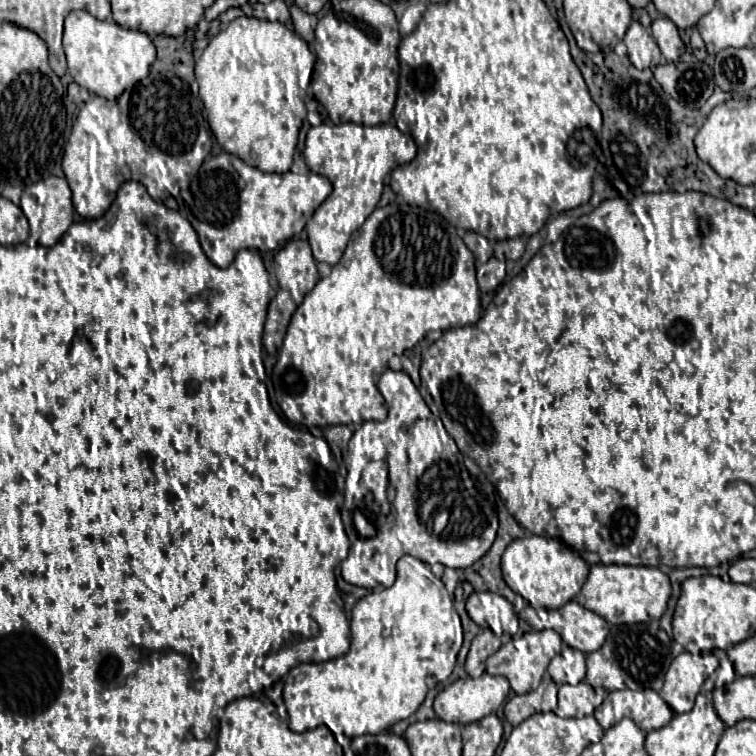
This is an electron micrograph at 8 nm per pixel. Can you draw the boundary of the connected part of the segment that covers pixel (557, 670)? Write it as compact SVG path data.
M563 645L561 653L551 659L547 671L557 685L577 685L585 679L585 655L569 645Z

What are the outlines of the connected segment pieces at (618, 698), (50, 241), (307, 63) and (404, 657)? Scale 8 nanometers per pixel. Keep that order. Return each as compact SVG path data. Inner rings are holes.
M653 689L611 691L595 709L595 719L603 729L613 727L623 717L633 719L643 731L653 731L667 725L673 711Z
M51 175L37 183L33 183L31 187L27 187L21 195L19 206L23 209L25 217L27 217L30 234L26 241L27 245L45 245L51 247L59 241L59 237L69 229L69 225L73 223L73 203L71 203L71 189L67 185L65 179Z
M239 17L215 35L195 65L199 81L199 97L207 109L211 133L219 145L243 159L247 165L265 173L287 173L293 165L299 127L307 115L304 98L315 66L316 57L308 44L281 23L261 21L255 17Z
M411 555L401 557L397 561L396 570L396 580L391 587L373 591L355 603L350 617L349 653L325 663L301 663L289 671L283 687L283 701L289 713L291 731L303 733L307 729L327 725L339 745L345 737L351 739L365 733L377 735L387 731L393 723L413 715L429 690L452 674L464 640L453 596L447 593L441 577L431 573L429 564Z

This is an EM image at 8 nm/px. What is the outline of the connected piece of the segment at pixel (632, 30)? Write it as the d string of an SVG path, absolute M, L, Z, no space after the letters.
M639 21L631 23L631 27L625 33L623 43L627 45L629 61L637 69L653 69L655 65L661 63L661 51L657 49L657 43Z

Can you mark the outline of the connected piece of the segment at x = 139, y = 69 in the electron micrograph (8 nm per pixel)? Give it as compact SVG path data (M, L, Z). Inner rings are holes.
M71 11L65 17L63 49L73 81L105 99L117 99L123 91L135 87L147 77L155 61L155 45L145 33L119 27L113 21L99 21L87 11Z

